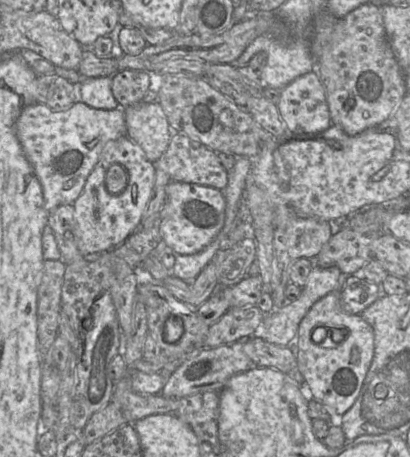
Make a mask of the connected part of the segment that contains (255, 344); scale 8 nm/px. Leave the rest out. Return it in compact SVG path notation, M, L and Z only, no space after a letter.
M252 336L244 341L244 352L257 367L270 367L289 376L298 385L305 380L297 365L297 346L278 346L262 337Z

